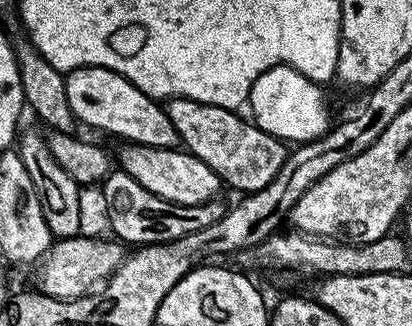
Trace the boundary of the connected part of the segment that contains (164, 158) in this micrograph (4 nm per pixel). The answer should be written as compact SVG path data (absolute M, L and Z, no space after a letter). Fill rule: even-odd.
M142 144L120 145L121 149L115 152L115 160L119 163L120 171L131 174L143 190L151 190L159 198L167 202L175 202L179 206L199 206L216 201L223 189L223 182L207 162L199 162L191 153L175 148L156 148L155 146L143 146Z

